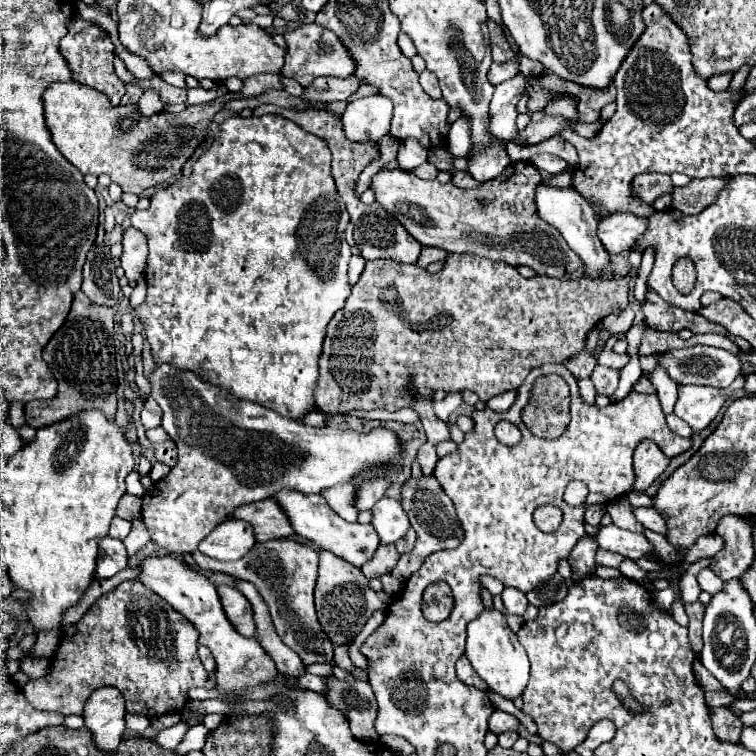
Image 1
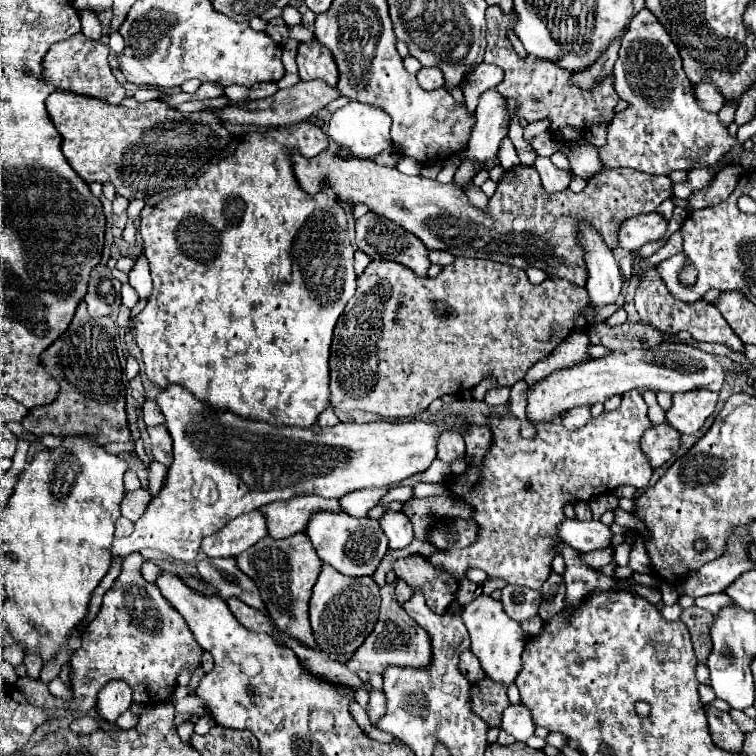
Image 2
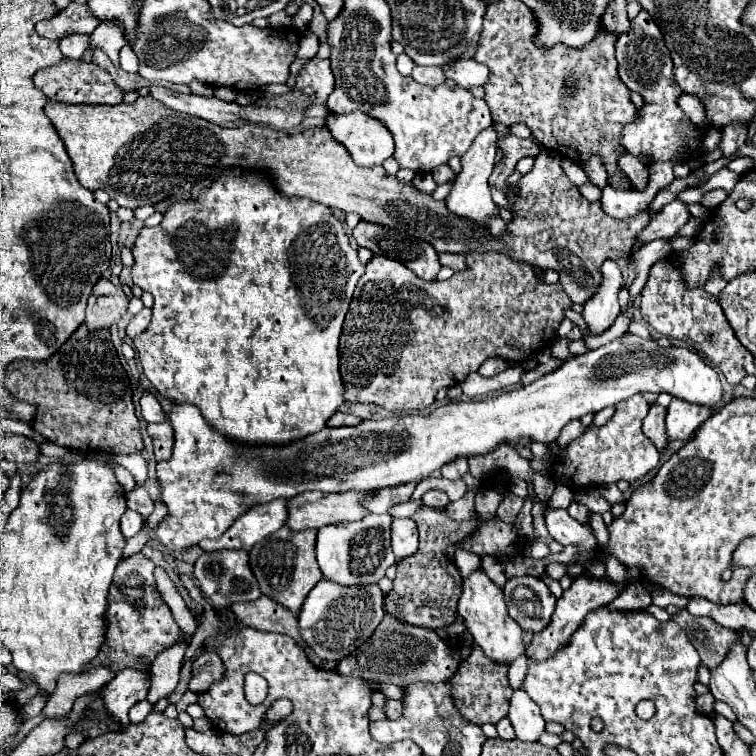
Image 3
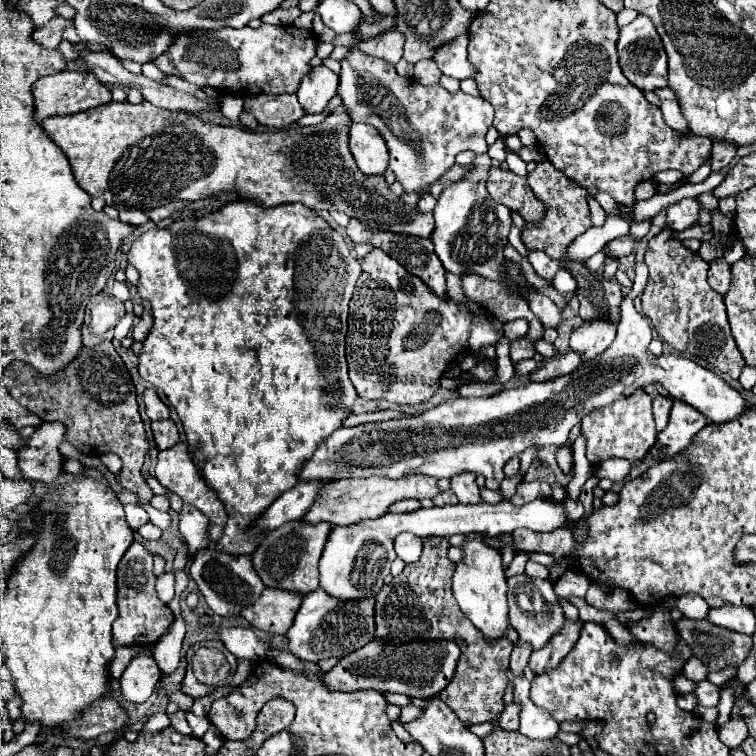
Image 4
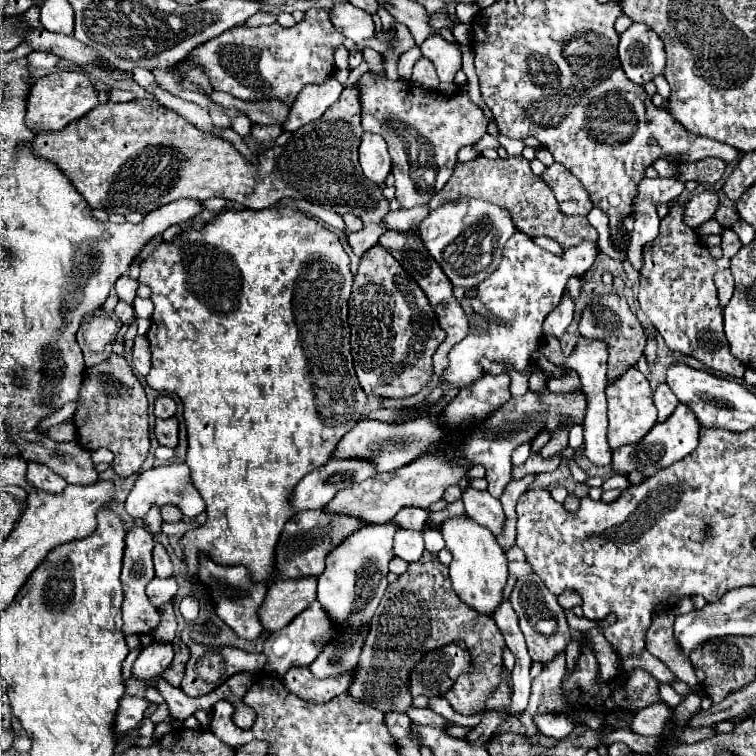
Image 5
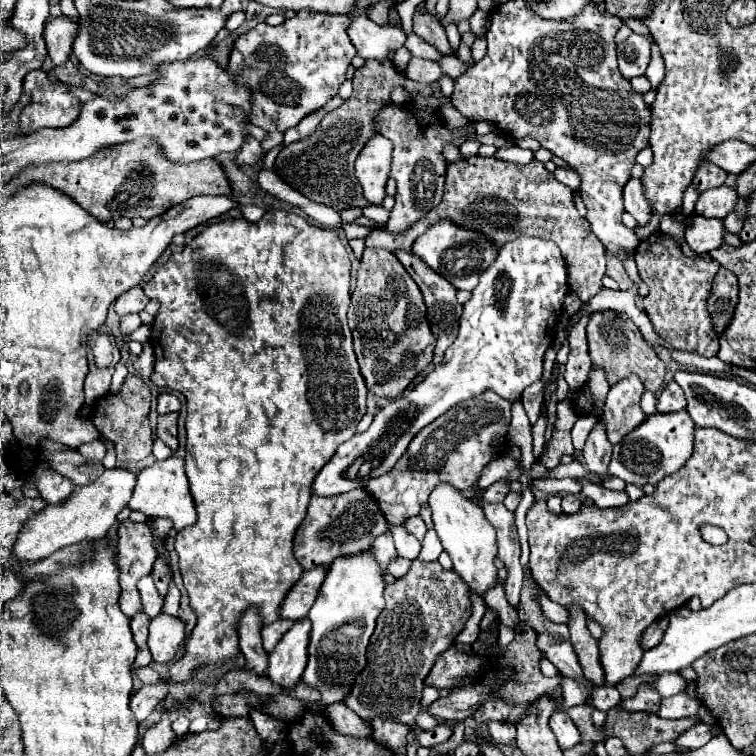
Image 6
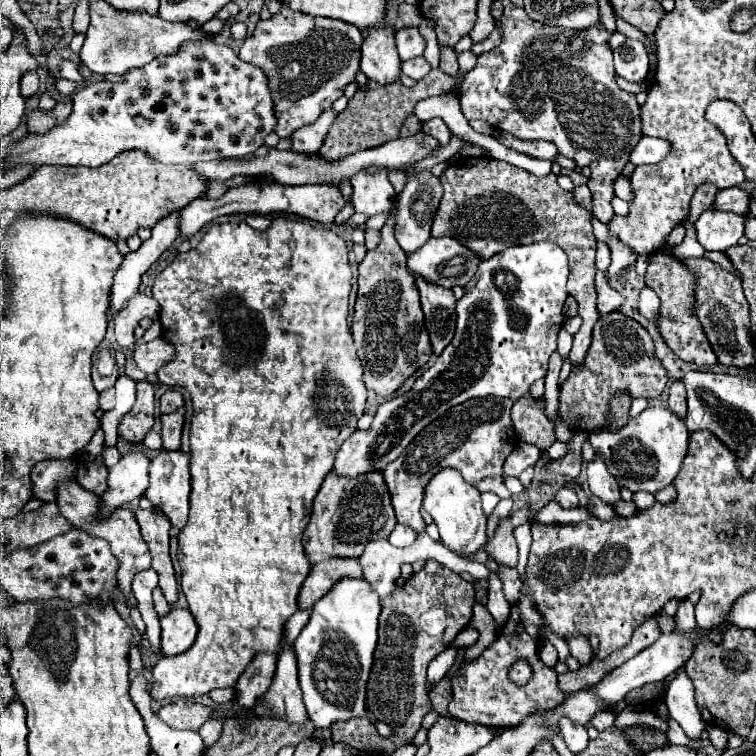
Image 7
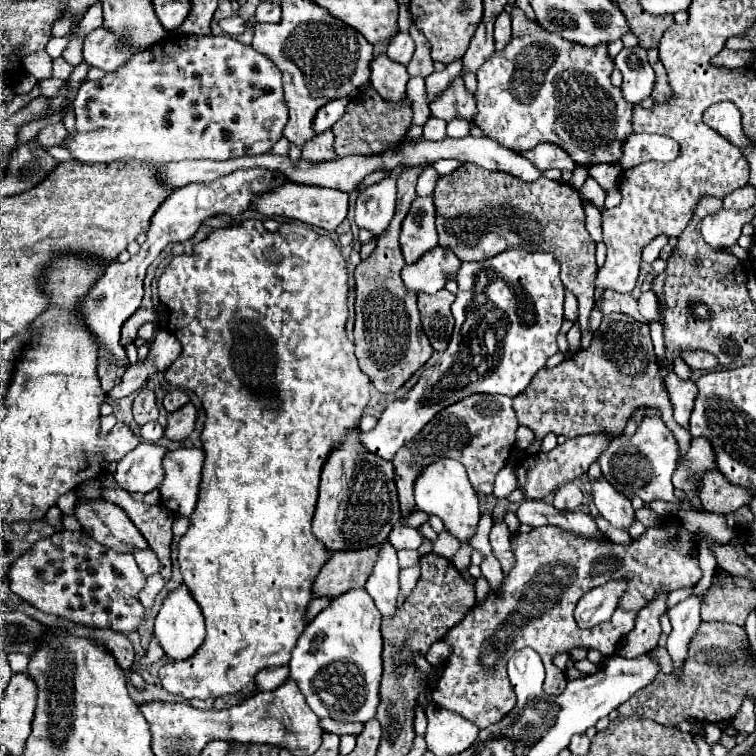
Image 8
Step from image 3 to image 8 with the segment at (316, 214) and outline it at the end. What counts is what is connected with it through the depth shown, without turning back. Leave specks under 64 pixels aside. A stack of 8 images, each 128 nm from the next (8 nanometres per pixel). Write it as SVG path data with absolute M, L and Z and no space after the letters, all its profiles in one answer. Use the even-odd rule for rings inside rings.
M242 220L238 226L226 226L212 230L206 240L194 246L192 254L174 256L174 260L164 268L164 274L158 280L158 298L168 308L168 330L180 340L182 354L180 358L164 372L164 380L172 386L190 388L204 406L204 428L200 432L200 442L204 450L204 466L200 492L194 512L190 514L190 526L178 542L178 564L182 570L184 584L188 586L192 598L198 602L202 616L206 620L206 640L196 650L194 656L182 662L166 662L158 670L158 678L164 690L178 694L186 700L190 698L220 698L234 692L254 692L254 676L268 666L286 666L290 662L290 652L304 632L304 612L312 602L312 582L322 568L322 562L328 560L326 548L310 532L310 520L314 516L318 500L318 482L320 472L332 450L342 446L346 434L354 430L362 418L362 410L370 400L370 380L360 370L354 356L354 344L346 336L348 322L348 266L338 248L338 244L328 236L320 234L314 228L308 228L300 222L286 222L276 232L268 232L260 220Z

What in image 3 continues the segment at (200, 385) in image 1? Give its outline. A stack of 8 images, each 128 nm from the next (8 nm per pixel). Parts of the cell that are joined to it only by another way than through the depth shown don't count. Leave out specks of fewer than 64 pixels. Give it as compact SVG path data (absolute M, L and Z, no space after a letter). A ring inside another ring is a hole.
M624 334L612 340L598 350L590 350L582 356L570 356L560 368L544 374L520 390L504 392L486 400L468 400L468 402L450 402L442 404L428 414L406 414L386 420L366 420L358 426L346 428L322 428L320 432L294 440L284 446L250 446L238 444L218 430L210 428L198 408L190 402L172 404L168 420L174 428L174 452L166 462L156 464L156 474L162 484L162 500L168 508L166 518L158 522L152 532L152 540L164 544L170 552L186 552L204 538L222 536L228 526L244 512L258 504L266 504L276 498L292 498L306 490L320 492L346 492L346 490L378 490L386 486L398 486L412 482L420 476L442 468L442 464L472 454L486 454L494 450L500 442L514 444L522 440L540 440L544 444L554 442L560 436L560 430L576 418L582 418L588 412L600 412L606 406L614 406L620 400L630 398L638 392L668 392L674 398L708 404L710 408L718 406L722 400L722 384L712 366L708 366L696 352L688 348L658 348L654 340L644 340L634 334Z

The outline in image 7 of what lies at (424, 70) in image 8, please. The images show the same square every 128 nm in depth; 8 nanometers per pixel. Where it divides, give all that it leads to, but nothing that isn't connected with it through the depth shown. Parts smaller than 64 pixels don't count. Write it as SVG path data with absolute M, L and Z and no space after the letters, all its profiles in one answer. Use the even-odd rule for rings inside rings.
M424 56L412 58L412 60L402 62L402 72L404 72L406 76L410 76L412 80L422 80L422 78L430 72L430 64L426 62Z

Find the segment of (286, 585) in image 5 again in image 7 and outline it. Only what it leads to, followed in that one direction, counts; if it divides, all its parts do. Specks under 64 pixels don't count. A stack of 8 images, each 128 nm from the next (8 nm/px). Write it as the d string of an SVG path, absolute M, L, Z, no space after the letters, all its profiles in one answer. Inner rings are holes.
M324 560L312 566L308 578L304 580L300 594L298 594L298 608L306 610L316 600L320 600L338 578L362 578L362 568L358 560Z

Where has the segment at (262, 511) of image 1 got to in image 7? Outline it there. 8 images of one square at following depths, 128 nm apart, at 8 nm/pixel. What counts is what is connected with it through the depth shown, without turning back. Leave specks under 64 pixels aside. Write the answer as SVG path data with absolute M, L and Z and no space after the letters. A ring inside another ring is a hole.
M474 398L450 408L448 414L430 422L408 446L402 456L382 472L384 482L390 492L390 502L396 512L398 524L412 526L414 530L426 528L420 508L424 500L424 490L434 474L444 468L454 468L462 474L468 484L478 484L486 476L500 476L506 456L516 446L516 434L510 420L512 400L502 398Z

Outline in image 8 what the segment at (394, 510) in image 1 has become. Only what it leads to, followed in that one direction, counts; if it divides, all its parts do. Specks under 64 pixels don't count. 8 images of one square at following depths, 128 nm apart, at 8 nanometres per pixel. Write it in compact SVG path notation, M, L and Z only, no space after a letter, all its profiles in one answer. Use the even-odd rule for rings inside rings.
M396 524L388 536L388 542L396 548L396 550L418 550L420 544L424 542L424 538L420 536L420 532L416 528L408 528L402 524Z

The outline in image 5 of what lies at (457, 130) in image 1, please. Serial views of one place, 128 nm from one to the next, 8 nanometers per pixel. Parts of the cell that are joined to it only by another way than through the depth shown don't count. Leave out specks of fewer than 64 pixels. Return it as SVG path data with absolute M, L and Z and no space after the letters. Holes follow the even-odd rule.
M440 34L426 38L426 42L420 44L420 50L428 60L434 62L440 82L452 82L456 72L462 68L460 46L444 40Z

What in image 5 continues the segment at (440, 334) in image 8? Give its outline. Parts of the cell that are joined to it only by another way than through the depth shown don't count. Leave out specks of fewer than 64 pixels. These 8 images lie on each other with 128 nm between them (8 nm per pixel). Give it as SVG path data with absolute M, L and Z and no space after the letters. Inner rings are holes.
M388 230L386 234L380 236L380 244L382 244L382 246L402 264L402 268L418 282L418 286L420 286L420 288L424 290L424 294L428 296L428 300L430 300L430 304L432 304L432 308L434 308L434 312L436 312L442 328L446 328L446 334L448 334L448 336L446 336L446 340L438 346L436 354L432 356L432 358L434 358L434 374L440 378L440 376L444 374L444 370L448 368L448 352L450 352L460 340L464 340L464 338L468 336L468 320L466 320L466 314L464 314L464 310L460 308L460 304L456 302L456 298L454 298L454 294L452 294L452 284L450 284L450 280L446 280L446 274L442 272L440 264L434 262L434 258L432 258L430 252L426 250L424 242L420 240L418 232L414 232L414 234L408 236L406 232Z

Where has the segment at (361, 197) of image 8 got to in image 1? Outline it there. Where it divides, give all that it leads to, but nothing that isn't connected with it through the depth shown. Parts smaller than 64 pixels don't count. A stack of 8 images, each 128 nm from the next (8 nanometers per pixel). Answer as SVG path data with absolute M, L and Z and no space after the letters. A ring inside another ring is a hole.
M382 94L350 100L342 114L346 136L354 142L378 142L390 132L392 102Z

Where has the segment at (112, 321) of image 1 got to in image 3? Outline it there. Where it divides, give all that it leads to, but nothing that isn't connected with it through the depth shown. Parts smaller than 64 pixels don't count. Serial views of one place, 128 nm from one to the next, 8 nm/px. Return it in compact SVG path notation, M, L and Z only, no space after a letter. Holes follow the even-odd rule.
M86 322L66 340L60 350L42 362L16 360L4 372L4 386L20 400L26 400L36 406L36 416L32 420L32 430L44 436L48 442L54 442L64 448L108 452L108 454L134 454L142 450L142 436L138 418L132 404L132 388L128 374L120 364L116 348L110 340L110 328L88 330Z

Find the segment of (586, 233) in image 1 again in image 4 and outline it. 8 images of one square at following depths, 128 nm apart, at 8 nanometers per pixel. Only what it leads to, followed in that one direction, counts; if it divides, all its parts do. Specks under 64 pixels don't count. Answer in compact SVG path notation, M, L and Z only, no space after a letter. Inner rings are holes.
M584 320L580 328L576 328L570 336L570 350L582 354L582 360L590 360L598 352L604 352L616 336L614 320Z

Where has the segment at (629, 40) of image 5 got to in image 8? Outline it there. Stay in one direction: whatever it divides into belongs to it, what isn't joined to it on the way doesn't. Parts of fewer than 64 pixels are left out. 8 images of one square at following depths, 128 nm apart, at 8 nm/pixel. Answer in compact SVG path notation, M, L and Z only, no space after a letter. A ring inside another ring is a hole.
M622 48L614 58L614 64L624 76L622 92L628 102L640 104L640 100L650 96L654 86L654 70L646 60L644 48Z

